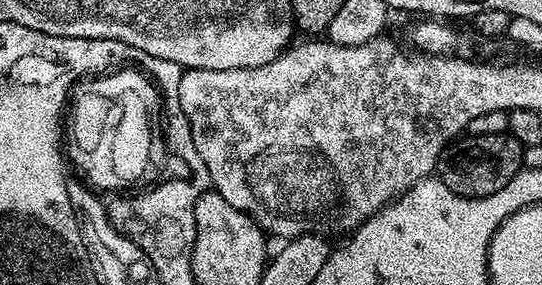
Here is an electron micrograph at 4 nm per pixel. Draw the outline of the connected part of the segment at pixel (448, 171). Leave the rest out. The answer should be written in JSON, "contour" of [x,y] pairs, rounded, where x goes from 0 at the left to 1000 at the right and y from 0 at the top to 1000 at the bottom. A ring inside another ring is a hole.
{"contour":[[[899,467],[845,481],[823,512],[806,568],[804,611],[843,684],[886,691],[904,670],[919,670],[948,628],[963,596],[969,519],[952,477],[934,467]]]}

